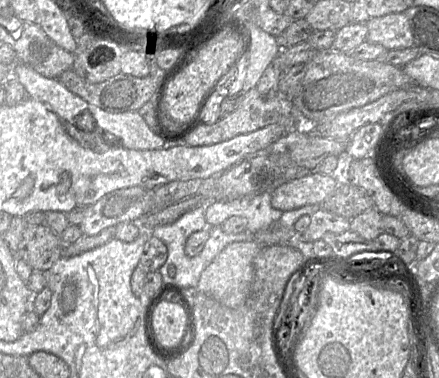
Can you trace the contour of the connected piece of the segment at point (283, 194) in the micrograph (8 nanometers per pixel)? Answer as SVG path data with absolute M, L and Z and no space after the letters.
M311 172L290 180L271 192L271 205L282 212L306 205L320 205L338 187L338 180L331 175Z

